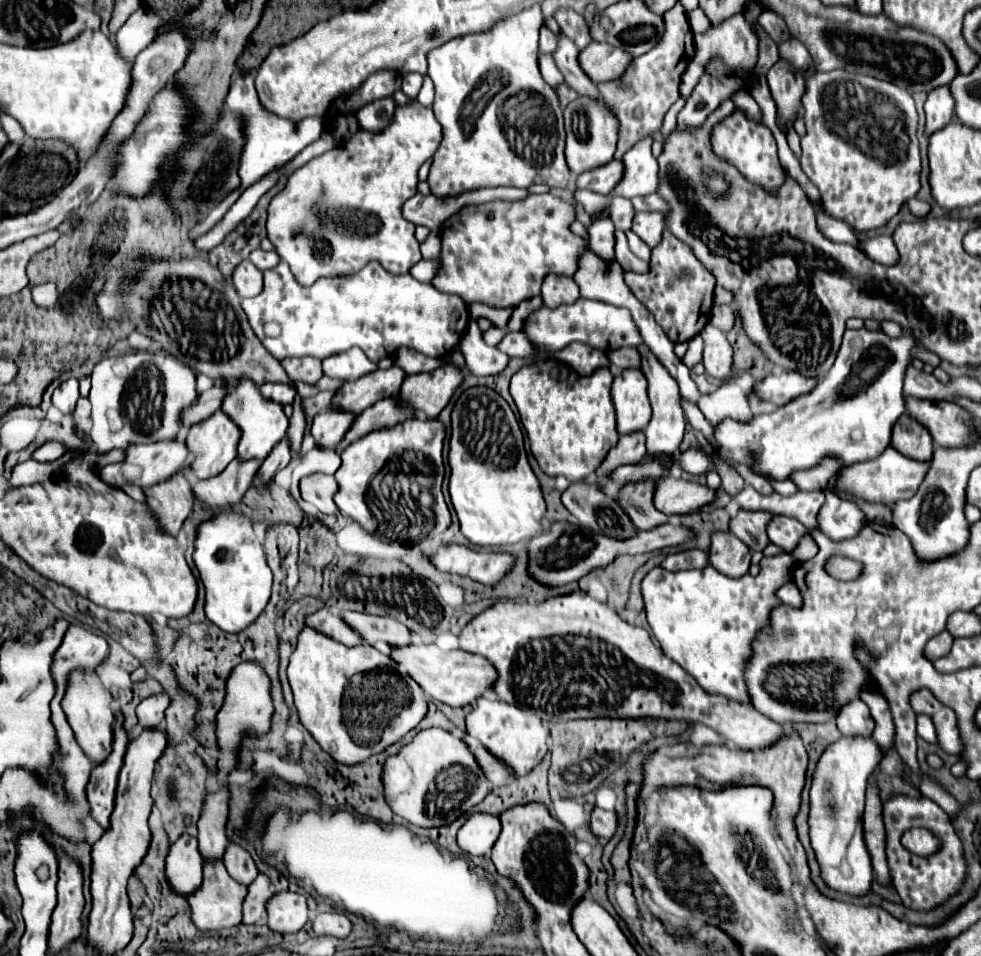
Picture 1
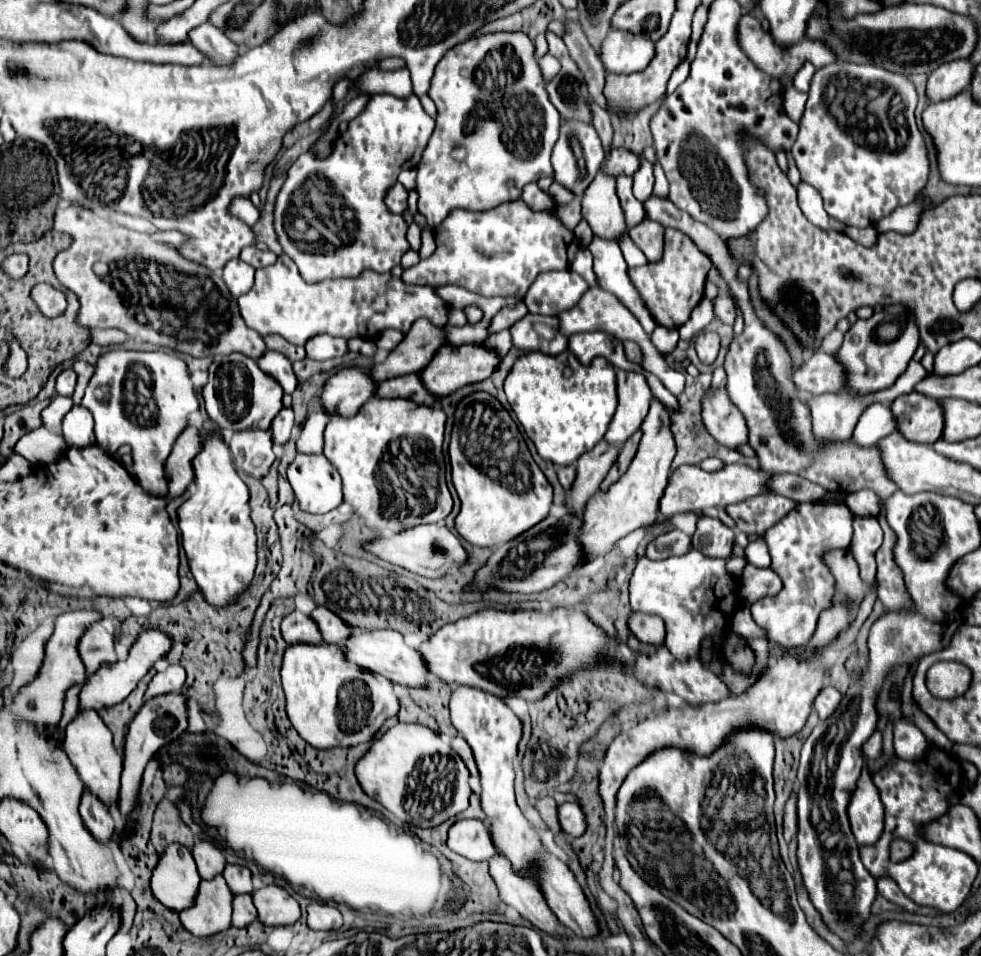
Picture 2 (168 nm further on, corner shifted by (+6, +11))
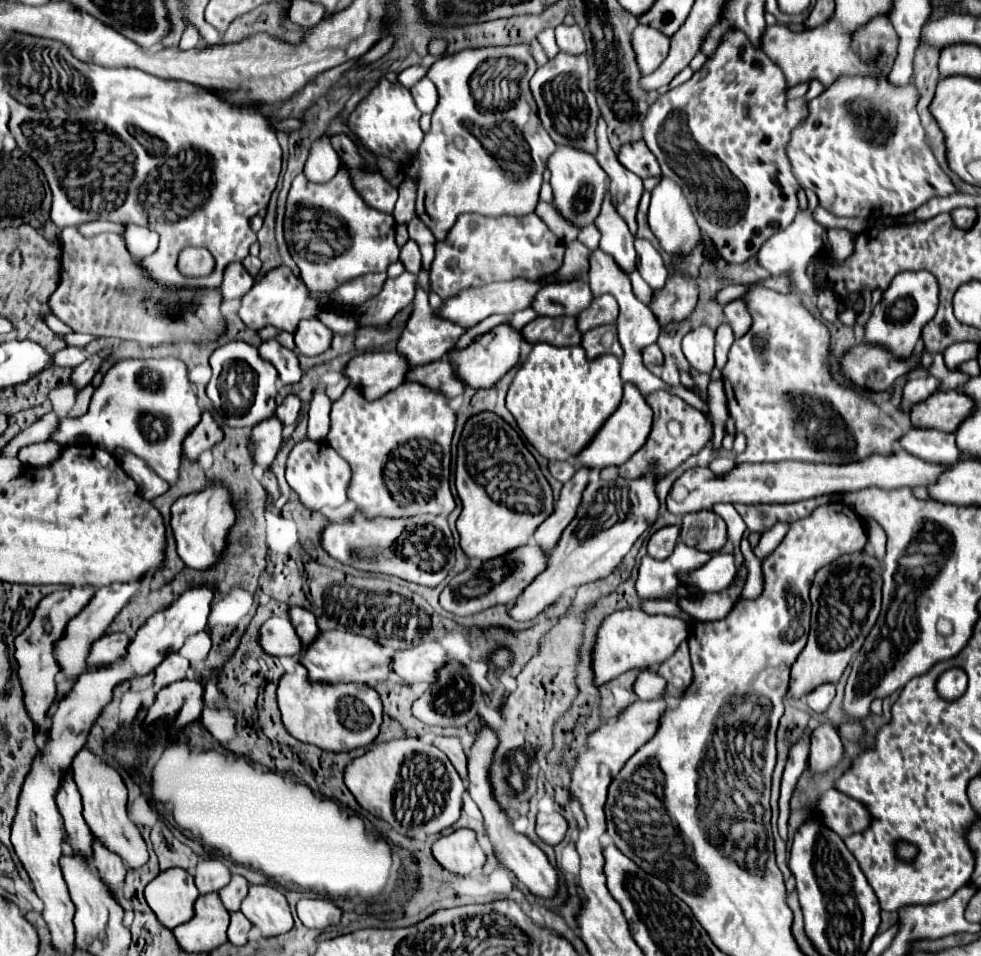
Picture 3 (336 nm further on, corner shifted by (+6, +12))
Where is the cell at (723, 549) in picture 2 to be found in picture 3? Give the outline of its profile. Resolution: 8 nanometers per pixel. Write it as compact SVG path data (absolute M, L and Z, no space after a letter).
M712 510L686 514L680 526L680 540L702 552L718 552L726 544L726 524Z

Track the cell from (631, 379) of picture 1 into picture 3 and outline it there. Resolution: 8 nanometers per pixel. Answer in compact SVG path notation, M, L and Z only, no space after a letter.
M624 384L624 398L620 406L608 418L608 422L604 422L596 438L592 438L592 442L576 456L578 468L604 470L608 466L622 466L624 462L628 462L628 458L632 458L632 454L636 454L636 450L644 446L644 440L650 434L650 426L652 426L652 410L646 404L646 398L636 390L636 386Z

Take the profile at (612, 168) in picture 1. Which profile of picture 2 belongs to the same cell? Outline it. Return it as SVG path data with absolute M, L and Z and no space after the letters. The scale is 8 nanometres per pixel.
M612 149L602 163L602 171L608 171L612 177L634 175L638 169L638 155L628 149Z

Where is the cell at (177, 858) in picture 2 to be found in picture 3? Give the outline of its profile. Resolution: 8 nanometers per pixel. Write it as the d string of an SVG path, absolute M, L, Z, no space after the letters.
M180 868L162 872L146 886L146 902L158 922L168 930L188 922L194 914L194 902L200 896L194 878Z

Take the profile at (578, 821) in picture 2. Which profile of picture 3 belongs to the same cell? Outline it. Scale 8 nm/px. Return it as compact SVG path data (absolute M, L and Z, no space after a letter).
M540 812L536 816L536 834L538 834L540 840L544 840L550 846L558 844L564 838L566 828L568 828L566 820L560 814L556 814L556 812L552 812L552 814Z

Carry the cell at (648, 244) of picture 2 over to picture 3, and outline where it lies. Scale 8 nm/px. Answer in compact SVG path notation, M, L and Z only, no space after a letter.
M636 240L634 246L636 246L636 252L638 252L638 272L640 272L640 276L646 280L646 284L652 290L660 290L668 280L668 272L666 272L666 266L664 266L660 252L648 240Z

